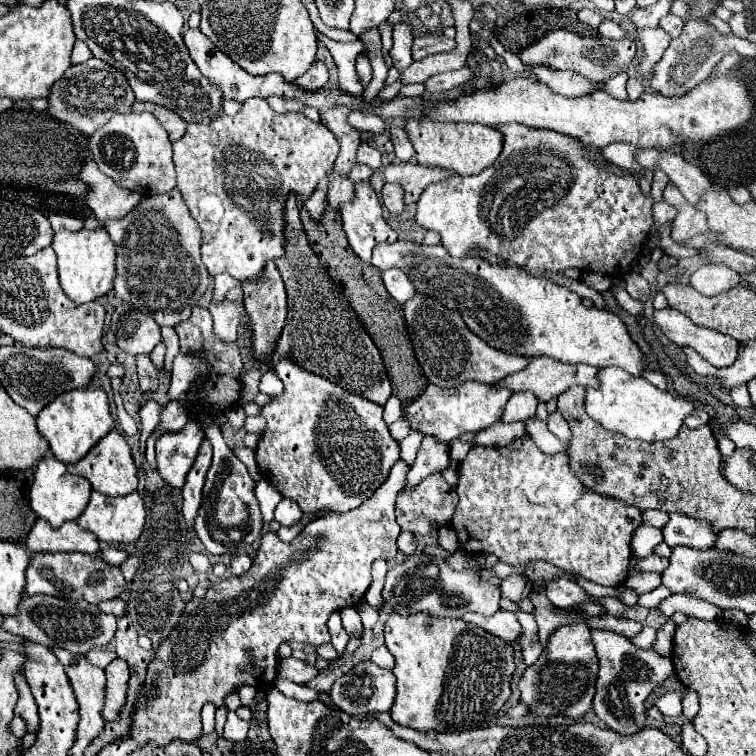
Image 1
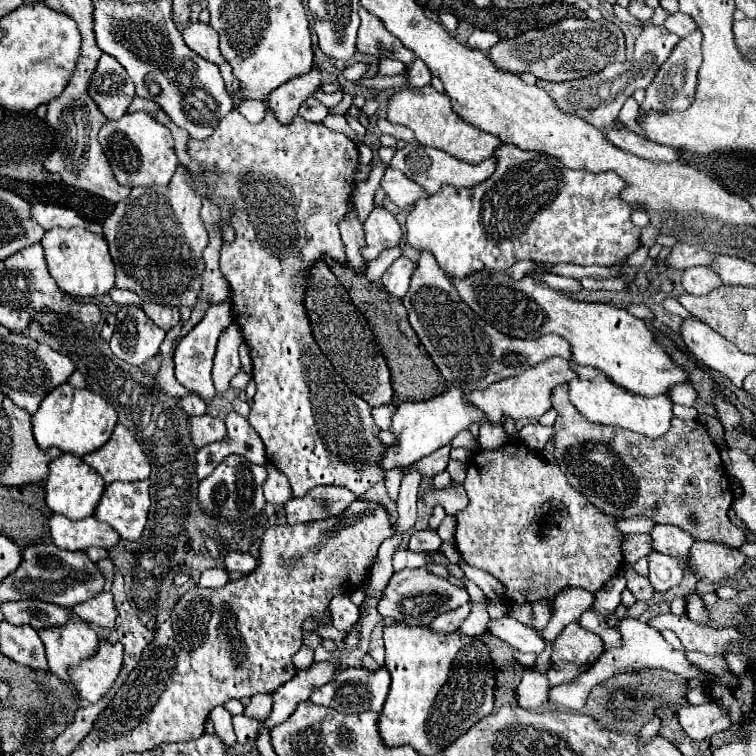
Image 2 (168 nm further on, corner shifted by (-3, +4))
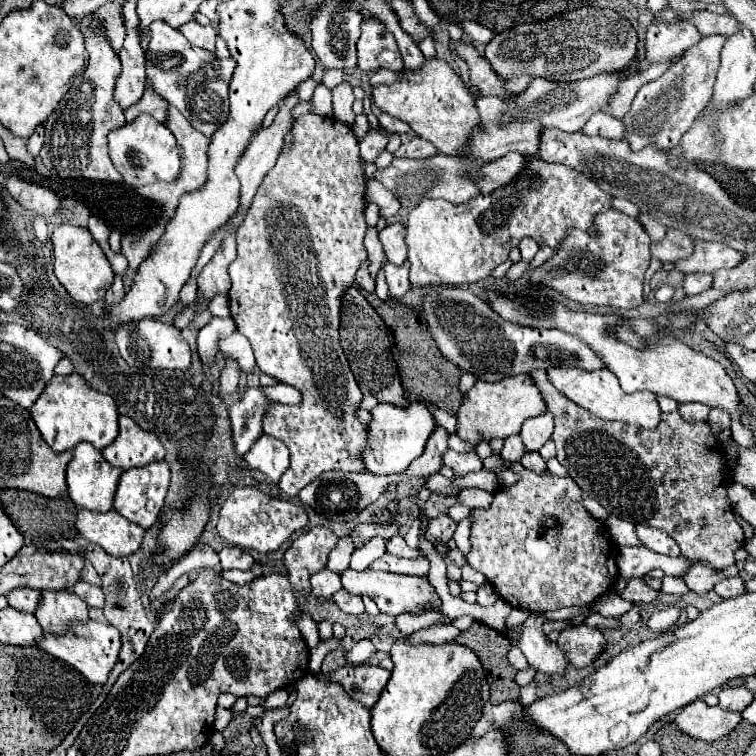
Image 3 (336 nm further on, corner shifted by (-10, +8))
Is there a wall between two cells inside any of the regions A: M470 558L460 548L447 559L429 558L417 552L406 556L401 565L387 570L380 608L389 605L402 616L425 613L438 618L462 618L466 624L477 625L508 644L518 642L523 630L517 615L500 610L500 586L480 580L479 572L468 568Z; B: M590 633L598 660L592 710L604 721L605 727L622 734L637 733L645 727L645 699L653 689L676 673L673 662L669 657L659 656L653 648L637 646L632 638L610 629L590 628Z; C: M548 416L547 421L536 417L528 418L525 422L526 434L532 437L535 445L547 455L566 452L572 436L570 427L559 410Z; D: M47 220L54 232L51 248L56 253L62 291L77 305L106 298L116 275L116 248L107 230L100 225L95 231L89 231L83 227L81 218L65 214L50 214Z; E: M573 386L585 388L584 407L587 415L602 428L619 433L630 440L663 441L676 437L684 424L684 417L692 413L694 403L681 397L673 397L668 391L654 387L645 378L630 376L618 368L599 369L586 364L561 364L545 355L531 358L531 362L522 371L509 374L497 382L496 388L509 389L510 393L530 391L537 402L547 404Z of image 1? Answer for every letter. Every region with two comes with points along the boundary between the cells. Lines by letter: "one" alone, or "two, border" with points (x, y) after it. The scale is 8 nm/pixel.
A: two, border (499, 610), (489, 615), (469, 611), (461, 617)
B: one
C: two, border (546, 421), (546, 428), (566, 445)
D: two, border (83, 228), (76, 231), (63, 229), (54, 232)
E: two, border (600, 371), (596, 374), (597, 384), (586, 387)

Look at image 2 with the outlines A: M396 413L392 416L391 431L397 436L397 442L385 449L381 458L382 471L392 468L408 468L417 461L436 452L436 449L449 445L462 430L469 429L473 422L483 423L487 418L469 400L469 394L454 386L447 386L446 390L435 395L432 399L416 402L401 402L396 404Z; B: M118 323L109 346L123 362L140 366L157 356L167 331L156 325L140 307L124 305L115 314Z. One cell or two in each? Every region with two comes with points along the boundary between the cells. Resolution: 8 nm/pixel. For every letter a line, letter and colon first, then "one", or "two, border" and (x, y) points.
A: one
B: one

